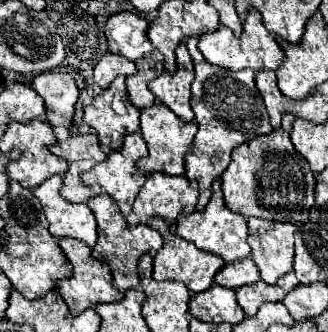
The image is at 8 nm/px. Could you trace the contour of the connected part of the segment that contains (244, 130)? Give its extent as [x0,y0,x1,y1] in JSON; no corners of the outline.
[186,37,272,211]

